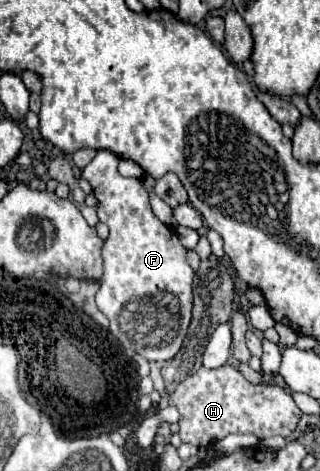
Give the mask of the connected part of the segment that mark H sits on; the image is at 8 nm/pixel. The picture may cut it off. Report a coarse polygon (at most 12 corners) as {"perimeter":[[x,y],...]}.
{"perimeter":[[200,368],[172,394],[182,442],[288,438],[302,416],[278,386]]}

